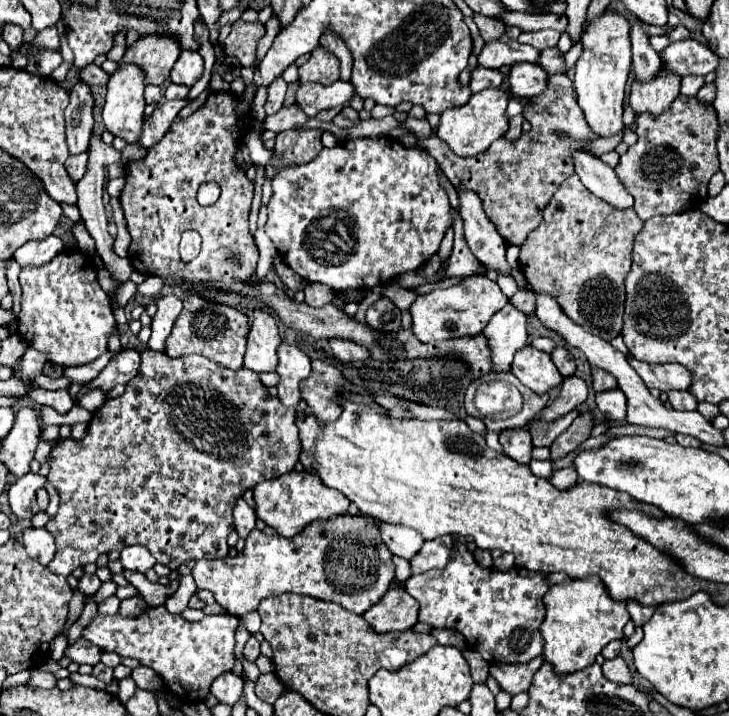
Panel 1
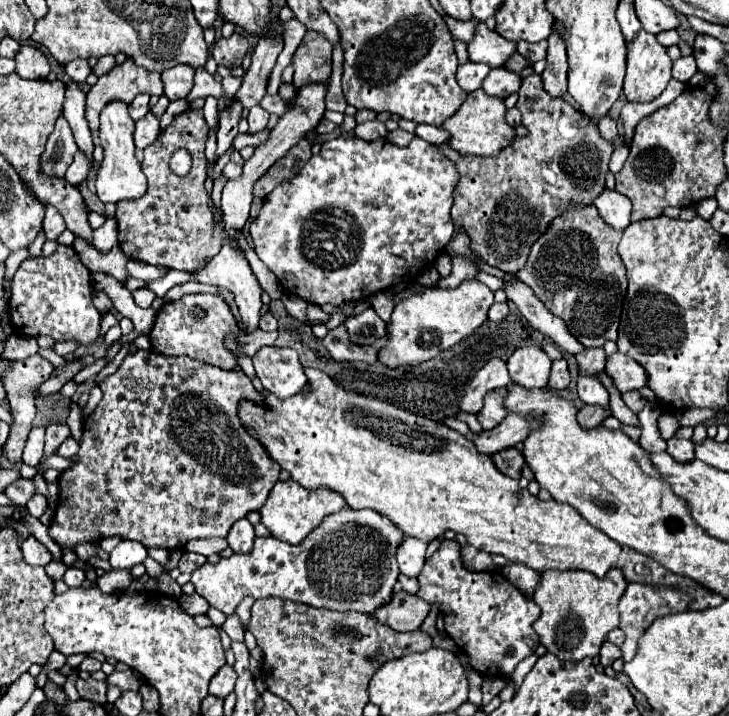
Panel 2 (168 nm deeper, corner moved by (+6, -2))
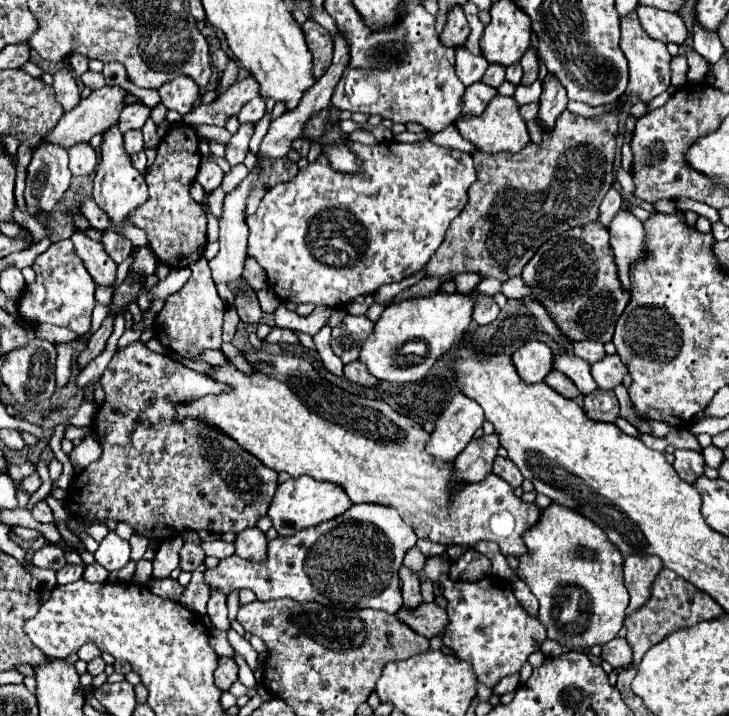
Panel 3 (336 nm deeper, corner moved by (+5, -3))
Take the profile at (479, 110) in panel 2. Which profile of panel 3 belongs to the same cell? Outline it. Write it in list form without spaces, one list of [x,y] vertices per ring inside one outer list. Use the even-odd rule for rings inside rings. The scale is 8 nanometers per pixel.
[[[494,96],[494,100],[490,100],[490,104],[480,116],[462,116],[456,120],[454,126],[466,140],[470,140],[476,146],[476,150],[486,154],[494,154],[502,150],[520,152],[530,142],[526,124],[518,112],[518,104],[514,102],[514,98],[508,98],[508,96]]]

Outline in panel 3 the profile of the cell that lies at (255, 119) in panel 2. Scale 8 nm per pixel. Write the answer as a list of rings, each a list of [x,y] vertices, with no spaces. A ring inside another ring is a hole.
[[[240,124],[238,132],[232,136],[232,140],[226,144],[226,160],[236,166],[240,162],[244,162],[244,156],[248,152],[248,142],[254,134],[254,124]]]

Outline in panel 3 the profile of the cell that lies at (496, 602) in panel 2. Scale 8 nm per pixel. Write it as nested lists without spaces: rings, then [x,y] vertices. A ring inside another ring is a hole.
[[[448,554],[442,556],[430,556],[424,564],[424,576],[432,582],[440,582],[444,588],[444,596],[448,600],[448,626],[444,628],[442,640],[444,646],[452,648],[456,652],[456,656],[464,662],[470,662],[474,668],[474,674],[478,676],[478,680],[482,684],[486,684],[488,688],[496,686],[500,678],[508,676],[508,674],[516,674],[520,672],[520,668],[524,666],[526,658],[532,652],[540,650],[540,644],[546,640],[546,628],[542,626],[542,622],[536,616],[530,616],[520,602],[516,600],[514,592],[512,592],[512,584],[508,580],[502,580],[498,576],[486,576],[478,582],[454,582],[450,578],[450,558]]]

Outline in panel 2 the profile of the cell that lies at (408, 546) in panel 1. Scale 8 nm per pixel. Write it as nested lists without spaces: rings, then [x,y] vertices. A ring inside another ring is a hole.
[[[405,537],[403,545],[397,551],[399,569],[407,577],[417,577],[421,573],[421,567],[425,565],[425,549],[427,543],[421,543],[413,537]]]

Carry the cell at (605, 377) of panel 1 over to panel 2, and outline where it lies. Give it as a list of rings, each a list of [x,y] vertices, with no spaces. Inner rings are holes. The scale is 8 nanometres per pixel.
[[[593,347],[593,349],[579,351],[575,357],[577,357],[579,371],[583,375],[597,377],[597,373],[601,373],[605,369],[605,351],[603,351],[603,347]]]

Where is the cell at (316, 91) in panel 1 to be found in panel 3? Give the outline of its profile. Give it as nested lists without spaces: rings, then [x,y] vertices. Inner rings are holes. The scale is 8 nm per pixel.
[[[258,96],[258,98],[250,100],[250,102],[240,110],[238,120],[240,120],[240,124],[244,124],[244,122],[258,122],[264,114],[266,114],[266,104],[264,104],[264,98]]]

